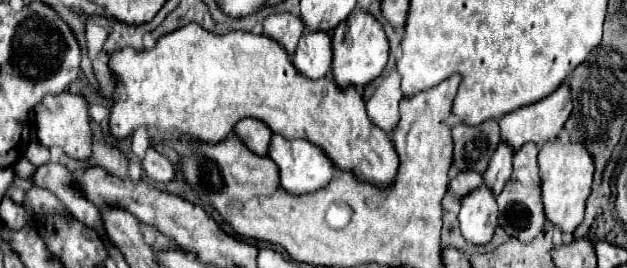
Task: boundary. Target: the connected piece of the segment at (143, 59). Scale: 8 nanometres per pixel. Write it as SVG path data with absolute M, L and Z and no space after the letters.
M185 25L173 35L163 35L157 41L157 47L151 51L135 51L121 49L117 51L109 67L115 71L117 79L125 85L125 95L115 101L111 109L111 135L123 139L131 135L137 127L155 127L161 135L153 137L155 141L171 135L171 137L187 137L201 139L205 143L219 143L225 139L237 121L245 117L255 117L267 123L273 133L281 133L285 139L307 139L315 145L321 145L333 163L341 169L353 171L361 181L389 185L397 173L399 157L395 153L393 141L389 135L379 129L365 111L365 99L353 85L341 87L333 81L333 77L309 79L301 75L289 53L267 35L253 35L245 31L231 31L227 35L217 35L201 25Z

